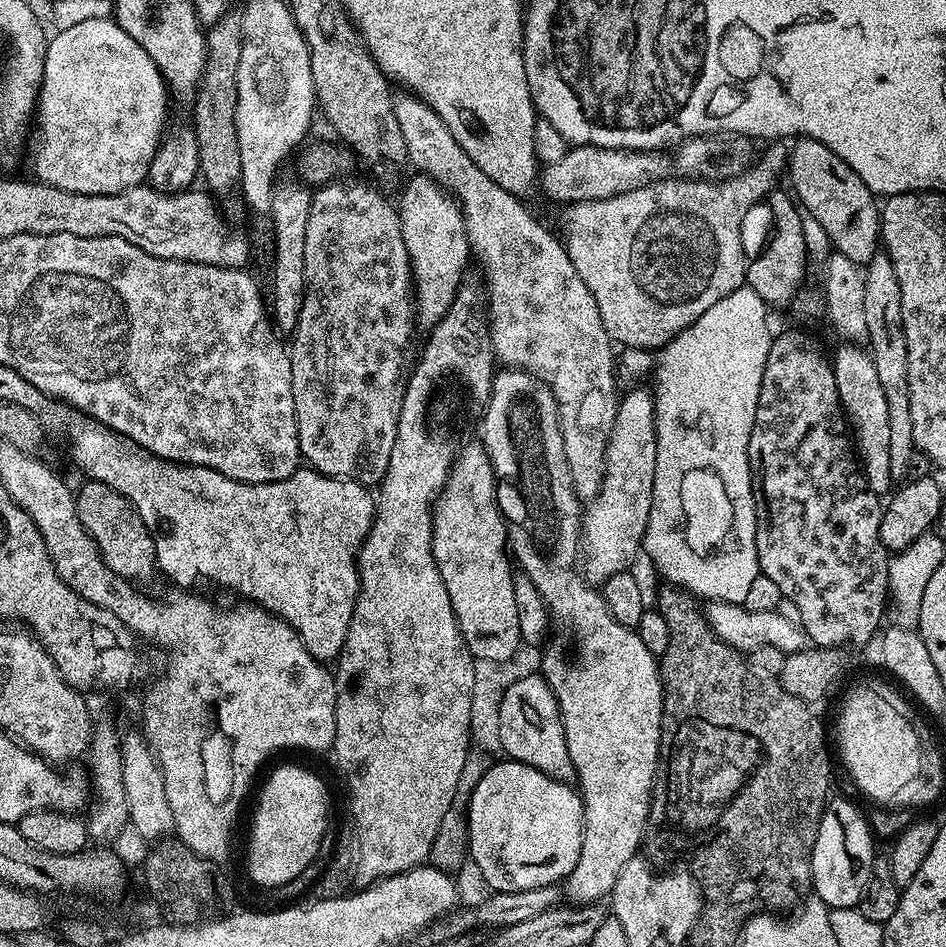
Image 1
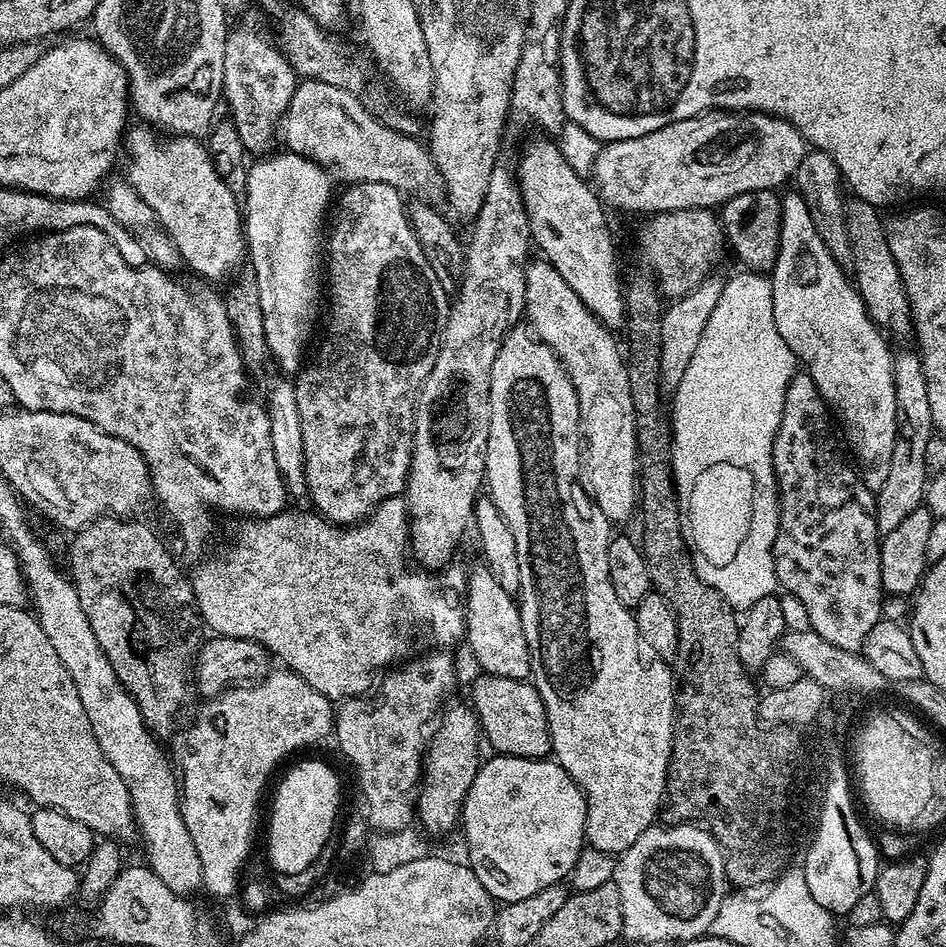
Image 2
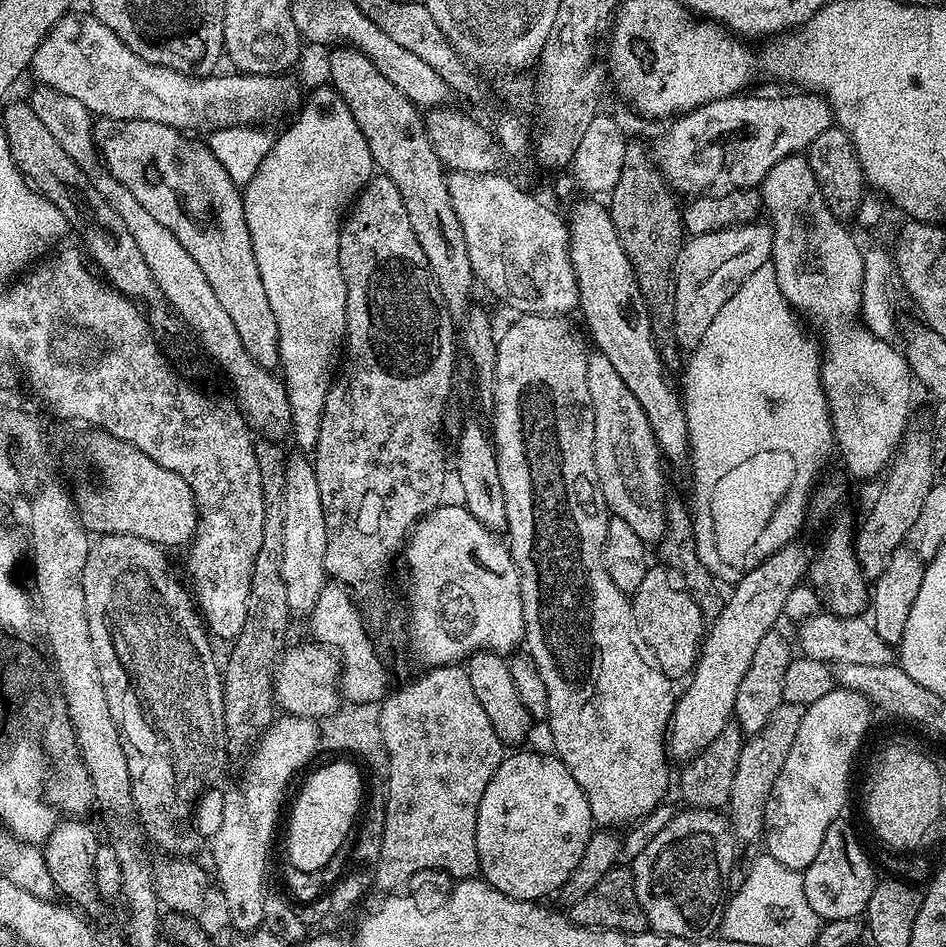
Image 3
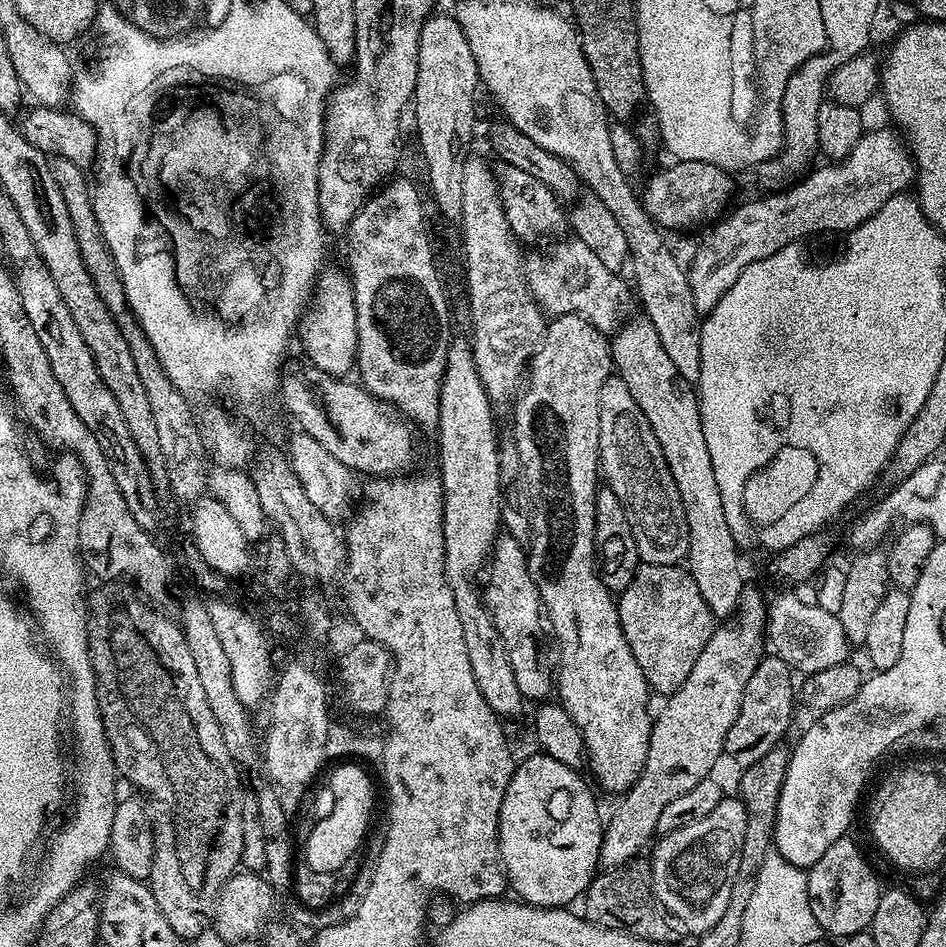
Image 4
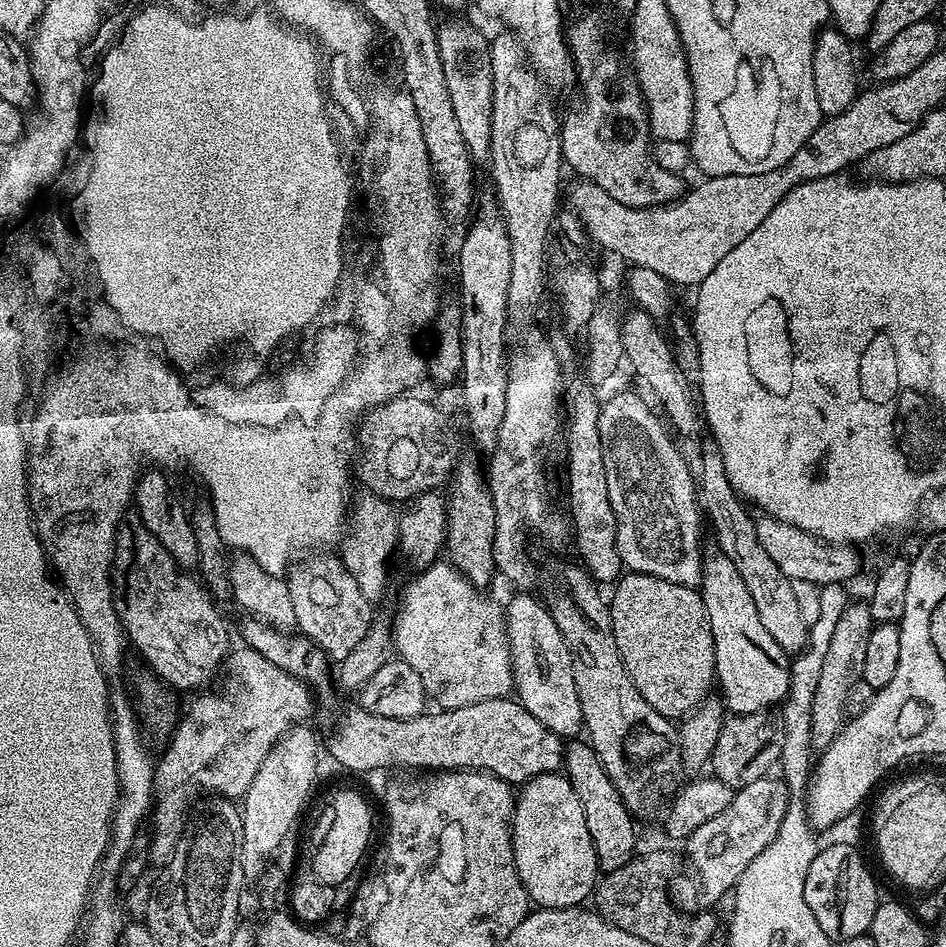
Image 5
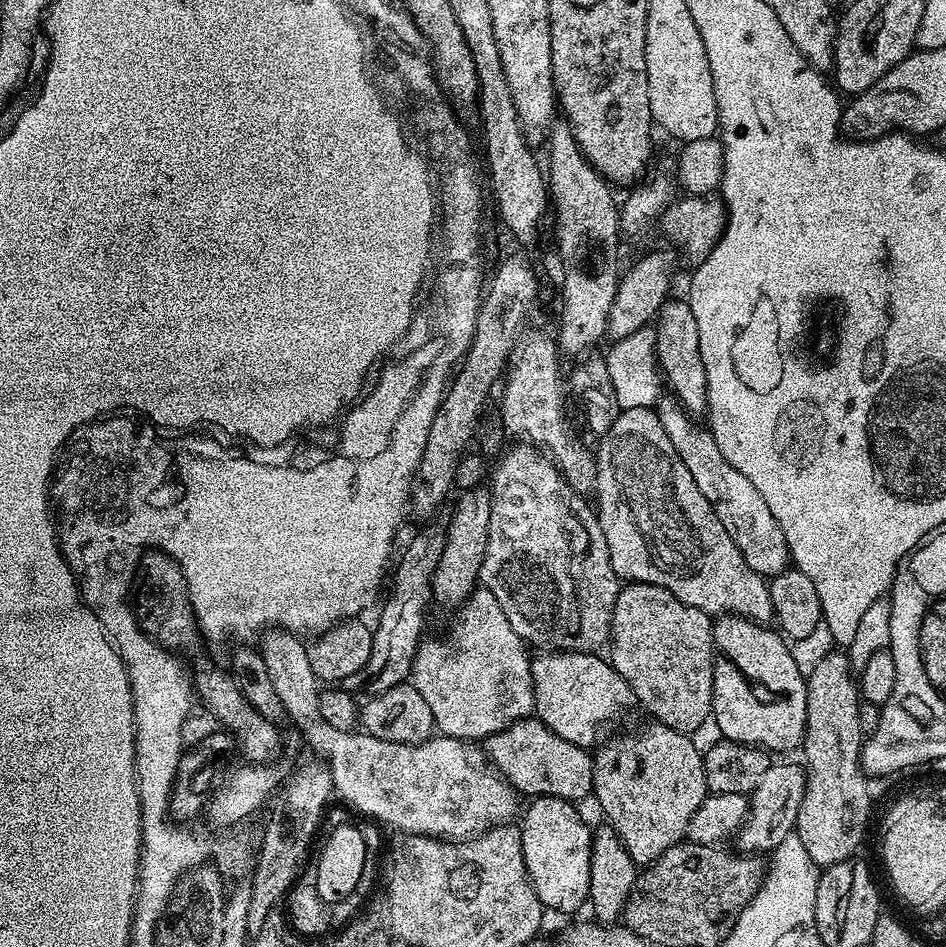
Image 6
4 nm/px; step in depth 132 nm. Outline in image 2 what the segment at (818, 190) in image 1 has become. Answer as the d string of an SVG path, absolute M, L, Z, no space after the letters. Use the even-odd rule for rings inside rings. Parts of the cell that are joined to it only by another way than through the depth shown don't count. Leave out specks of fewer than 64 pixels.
M852 198L847 201L846 211L848 214L846 230L850 230L850 246L852 247L850 268L854 273L855 287L866 306L869 318L885 333L893 332L896 336L911 337L914 329L910 302L904 284L900 281L900 271L894 262L894 254L890 254L888 229L881 209L875 208L865 200Z

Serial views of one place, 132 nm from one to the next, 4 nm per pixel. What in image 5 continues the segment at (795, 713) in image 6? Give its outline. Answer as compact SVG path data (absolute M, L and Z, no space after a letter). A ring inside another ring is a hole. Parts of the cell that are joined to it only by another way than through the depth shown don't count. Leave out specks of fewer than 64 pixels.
M719 550L705 551L700 565L698 591L706 606L706 618L710 618L710 630L714 634L716 655L716 680L718 692L729 713L736 716L763 713L766 708L774 709L783 704L790 686L790 656L770 638L746 582Z

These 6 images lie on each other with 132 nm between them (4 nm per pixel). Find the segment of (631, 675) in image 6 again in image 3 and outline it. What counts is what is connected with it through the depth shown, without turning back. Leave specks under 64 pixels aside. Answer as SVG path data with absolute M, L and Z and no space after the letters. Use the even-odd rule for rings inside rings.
M664 566L649 567L646 578L642 578L642 586L631 593L630 603L635 631L650 656L652 651L651 659L655 667L669 680L683 681L695 668L696 657L700 654L700 645L706 635L704 611L696 605L687 588L677 583L673 573Z

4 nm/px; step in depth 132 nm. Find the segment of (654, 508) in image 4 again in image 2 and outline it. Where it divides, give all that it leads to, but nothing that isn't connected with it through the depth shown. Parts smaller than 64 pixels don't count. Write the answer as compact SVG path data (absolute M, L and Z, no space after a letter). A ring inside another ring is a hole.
M543 258L533 259L524 269L526 298L524 311L536 339L548 344L562 361L574 390L580 396L580 434L582 437L582 463L580 474L589 498L606 514L610 522L624 520L638 508L638 449L636 447L636 415L634 398L630 398L630 378L625 353L612 337L613 329L603 324L570 288L566 278Z

